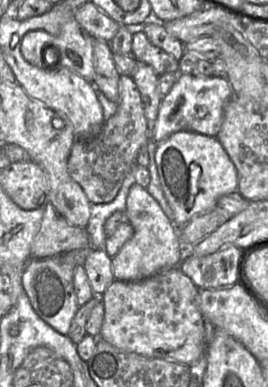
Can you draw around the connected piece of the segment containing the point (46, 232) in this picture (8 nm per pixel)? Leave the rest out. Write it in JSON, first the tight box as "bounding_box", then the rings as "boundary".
{"bounding_box":[31,203,90,258],"boundary":[[[51,203],[44,207],[40,229],[31,244],[31,258],[49,258],[90,247],[90,237],[85,228],[69,224]]]}

